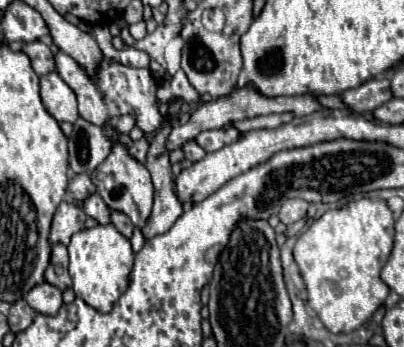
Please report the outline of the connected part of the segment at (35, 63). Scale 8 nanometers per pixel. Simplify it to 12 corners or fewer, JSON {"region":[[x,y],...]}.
{"region":[[36,40],[22,48],[38,76],[56,70],[50,48]]}

